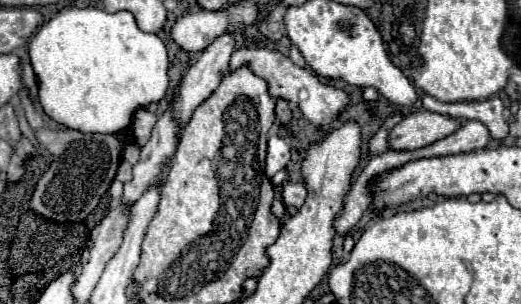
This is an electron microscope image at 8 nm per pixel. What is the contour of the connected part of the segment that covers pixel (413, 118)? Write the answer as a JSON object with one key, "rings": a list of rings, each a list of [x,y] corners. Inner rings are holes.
{"rings":[[[416,111],[406,115],[390,133],[390,145],[398,151],[412,151],[426,145],[432,145],[450,133],[454,133],[460,123],[454,117],[432,113],[432,111]]]}

